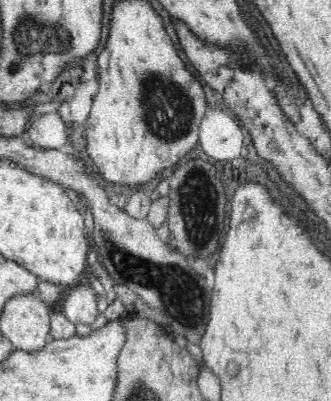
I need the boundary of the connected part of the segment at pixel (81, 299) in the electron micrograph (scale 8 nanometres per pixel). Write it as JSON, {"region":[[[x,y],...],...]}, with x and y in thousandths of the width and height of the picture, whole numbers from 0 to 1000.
{"region":[[[233,708],[233,716],[199,736],[187,778],[218,798],[218,805],[251,805],[272,813],[302,786],[290,761],[293,738],[275,711]]]}

